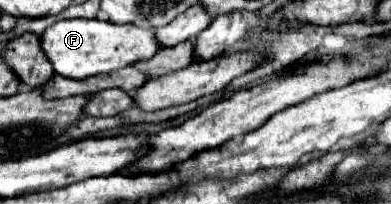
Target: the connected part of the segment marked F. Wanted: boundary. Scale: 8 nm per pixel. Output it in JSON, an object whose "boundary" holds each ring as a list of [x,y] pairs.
{"boundary":[[[59,20],[45,34],[41,34],[41,50],[45,56],[49,56],[49,62],[55,70],[55,74],[61,74],[65,78],[81,80],[97,74],[107,74],[113,70],[119,70],[123,66],[135,64],[139,60],[151,58],[157,52],[157,44],[153,40],[155,30],[143,30],[133,24],[111,24],[107,20]]]}

